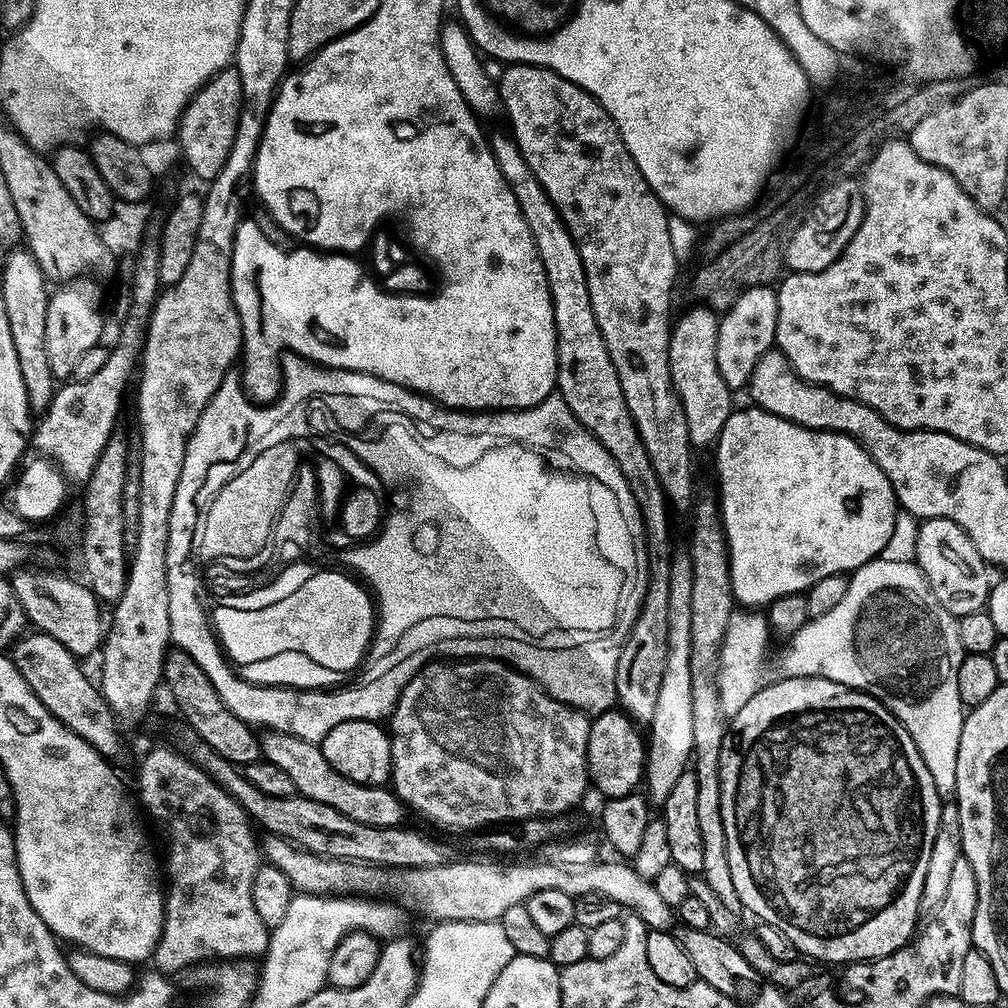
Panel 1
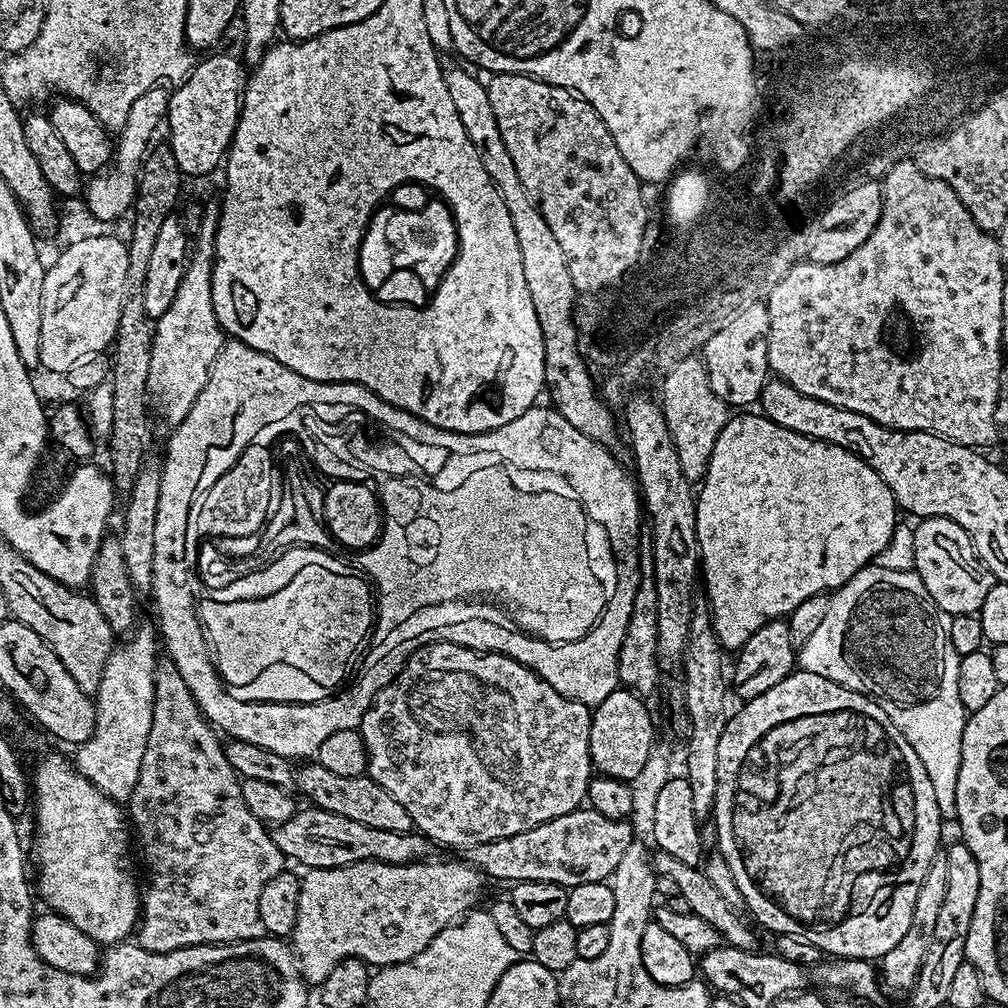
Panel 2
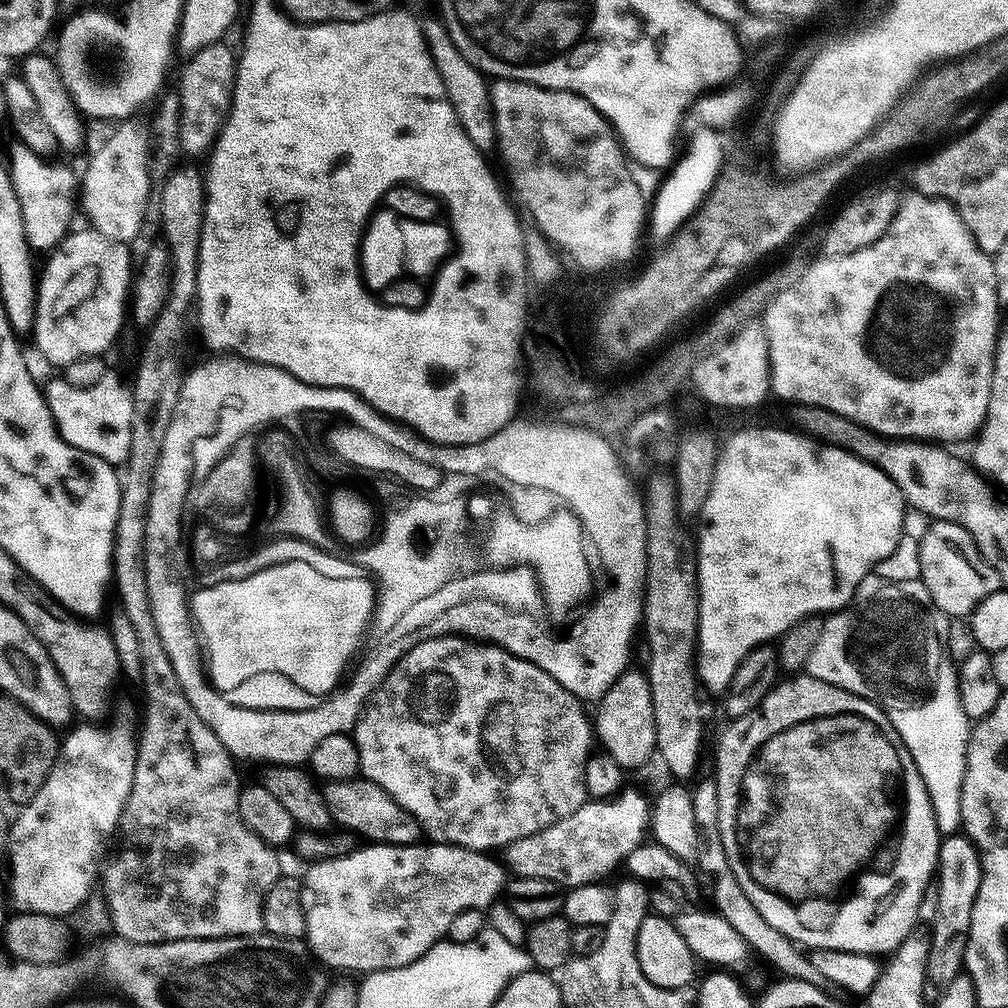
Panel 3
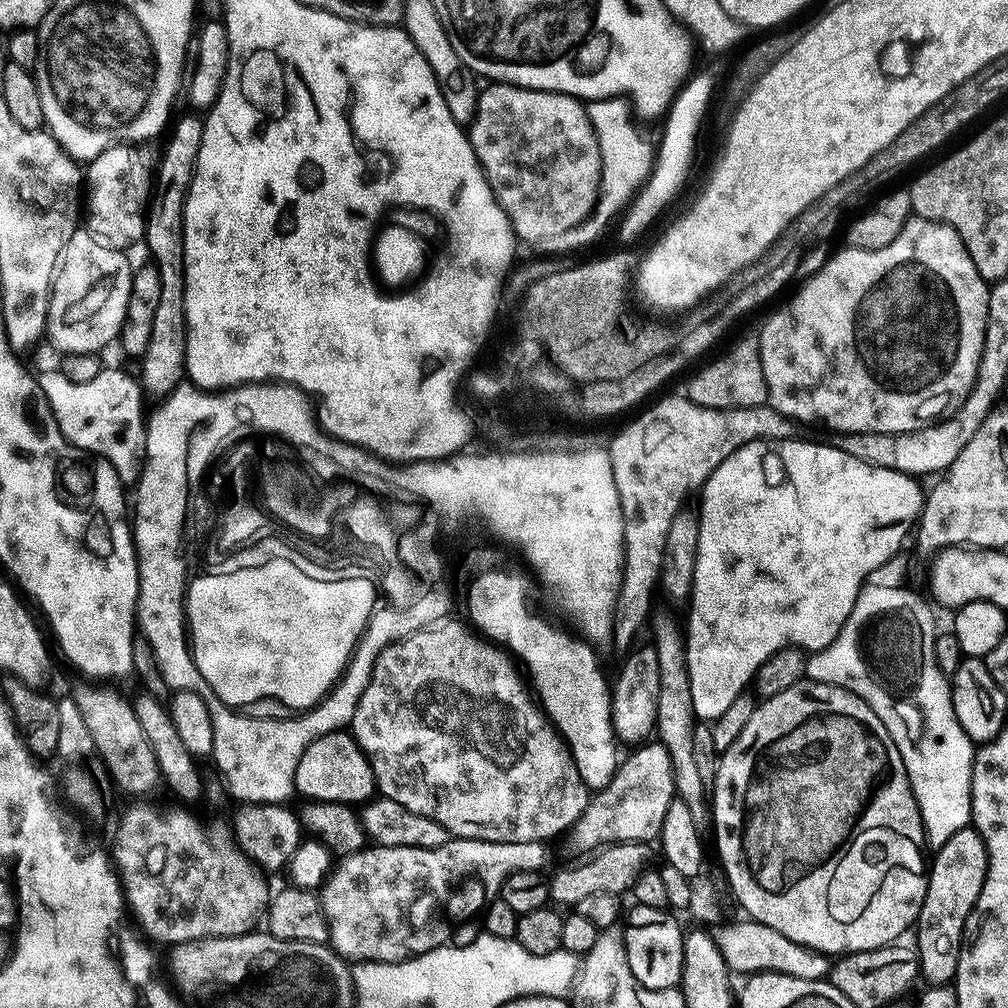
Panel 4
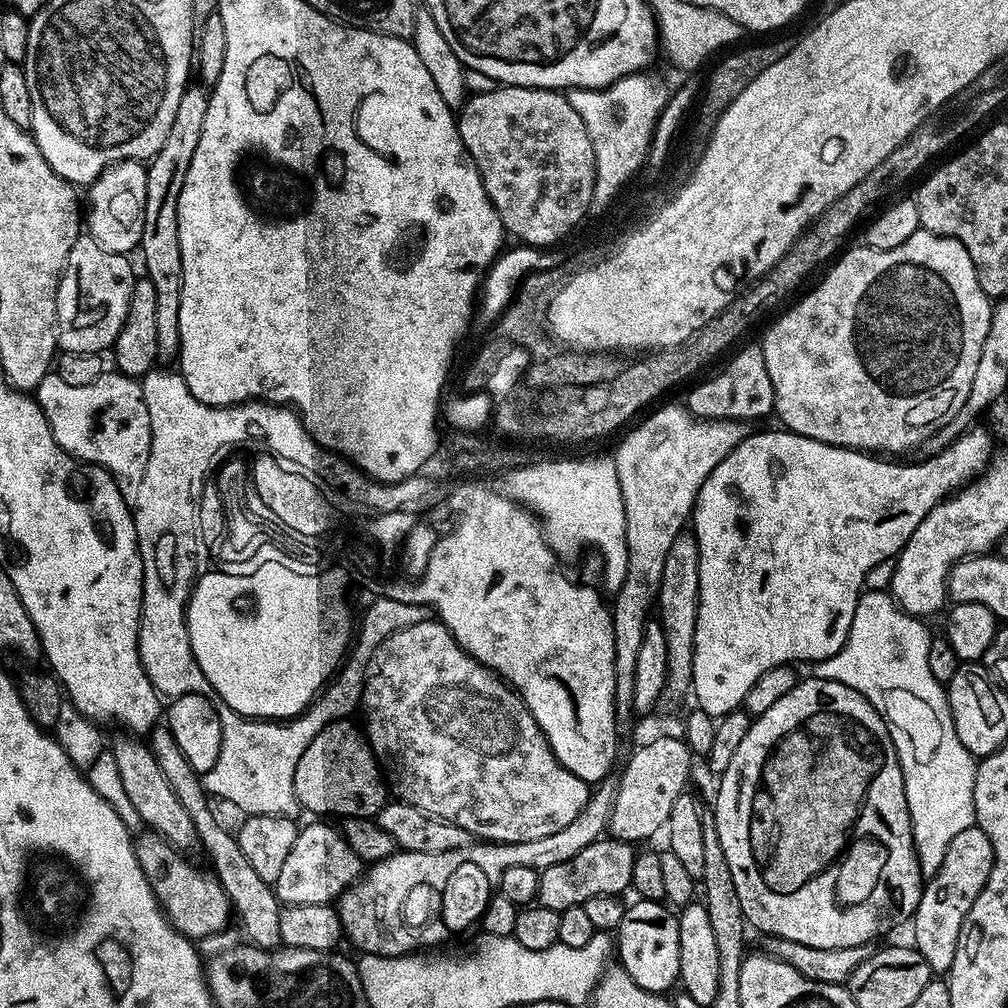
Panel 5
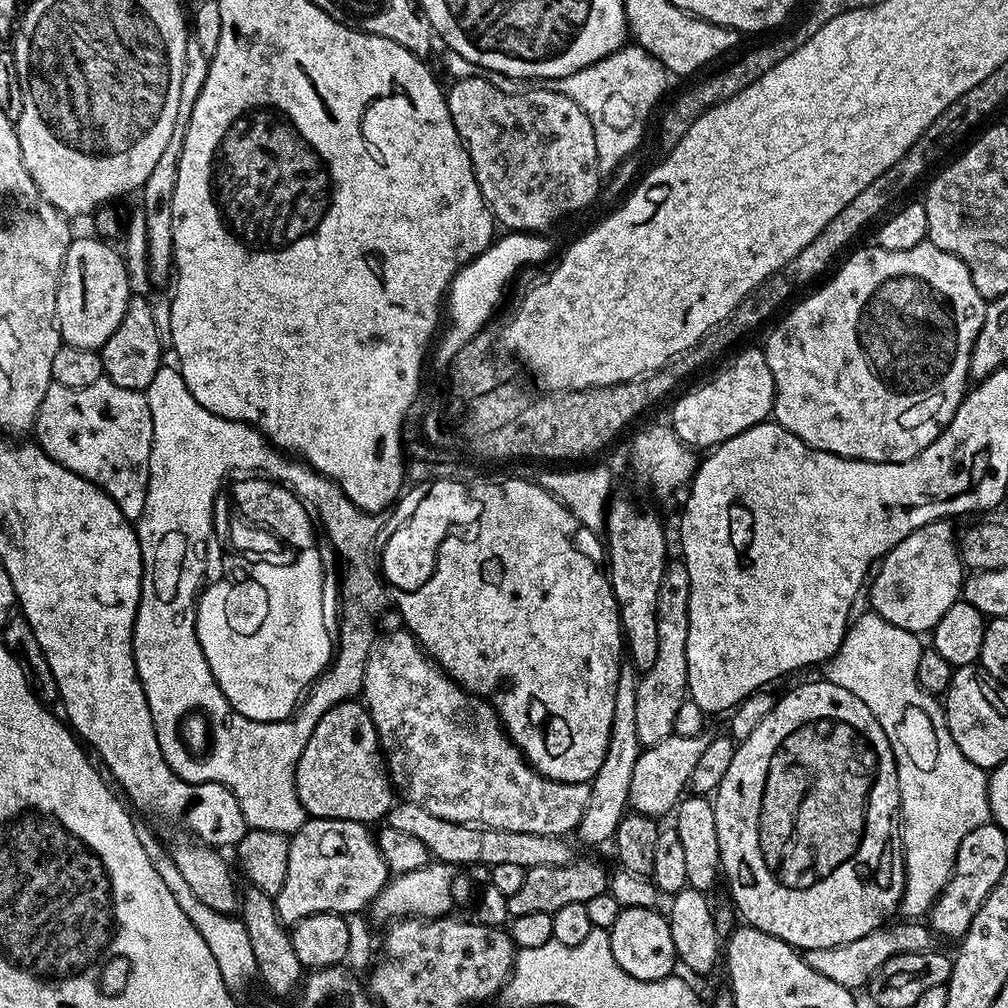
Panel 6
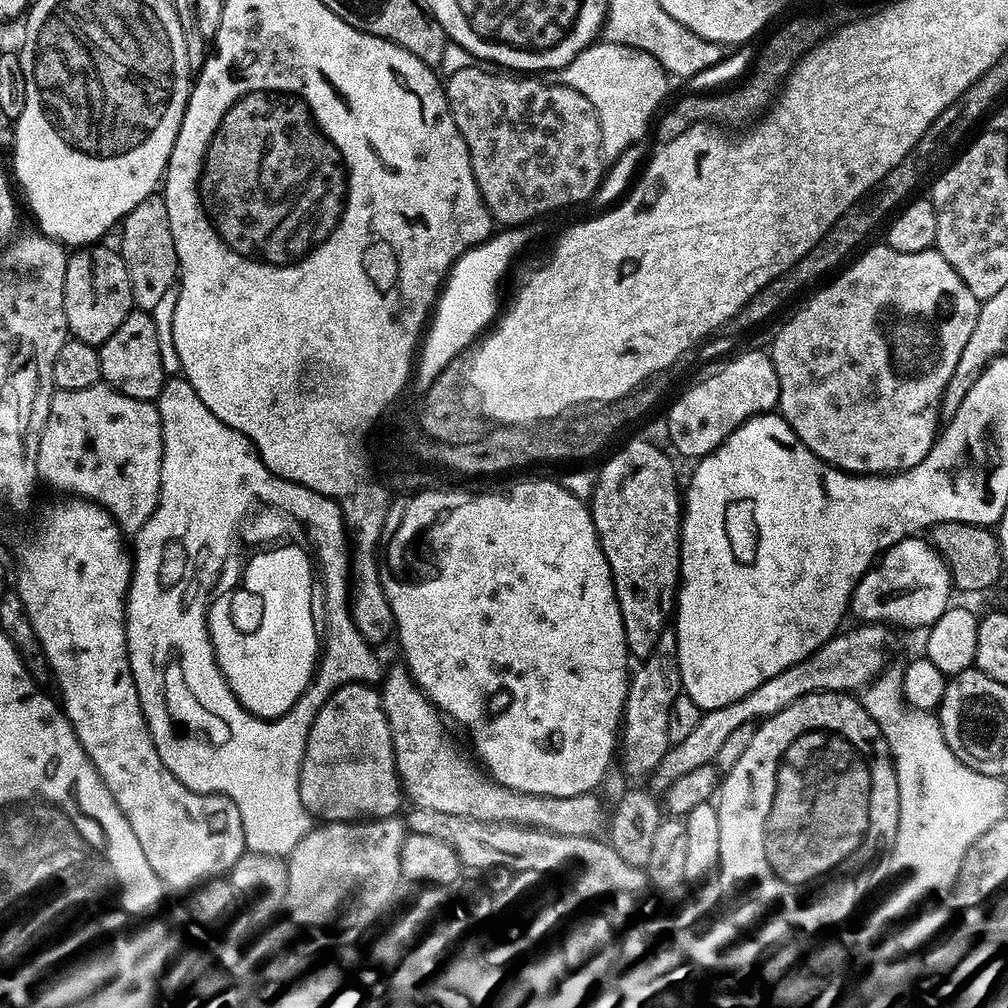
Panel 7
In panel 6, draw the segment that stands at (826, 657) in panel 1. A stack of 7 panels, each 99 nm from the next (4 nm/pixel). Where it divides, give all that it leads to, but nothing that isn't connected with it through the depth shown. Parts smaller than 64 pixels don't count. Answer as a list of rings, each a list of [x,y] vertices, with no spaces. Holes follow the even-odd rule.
[[[871,610],[865,612],[865,616],[858,617],[859,615],[857,615],[851,621],[848,631],[844,633],[844,640],[840,643],[840,648],[832,655],[831,660],[823,665],[822,671],[824,672],[822,672],[822,676],[823,679],[830,681],[834,686],[842,686],[842,690],[850,690],[850,694],[854,694],[854,698],[862,698],[862,702],[866,702],[866,706],[870,706],[870,714],[874,714],[874,718],[878,718],[878,726],[882,726],[882,730],[888,735],[888,741],[896,759],[896,773],[898,774],[898,786],[900,787],[900,819],[902,821],[902,839],[904,842],[904,898],[902,901],[902,912],[908,915],[905,917],[920,918],[923,917],[920,916],[923,912],[925,915],[931,909],[932,903],[935,902],[936,897],[939,896],[941,890],[946,886],[948,879],[952,877],[952,867],[956,861],[958,846],[962,846],[962,838],[966,838],[966,834],[970,834],[970,830],[989,823],[988,776],[985,769],[974,766],[974,762],[970,762],[970,758],[966,758],[962,754],[962,750],[958,750],[958,746],[948,729],[941,701],[937,697],[931,696],[926,690],[922,690],[922,686],[918,682],[918,658],[922,647],[921,637],[915,632],[907,632],[890,622],[886,622],[886,618],[882,618],[877,612]]]

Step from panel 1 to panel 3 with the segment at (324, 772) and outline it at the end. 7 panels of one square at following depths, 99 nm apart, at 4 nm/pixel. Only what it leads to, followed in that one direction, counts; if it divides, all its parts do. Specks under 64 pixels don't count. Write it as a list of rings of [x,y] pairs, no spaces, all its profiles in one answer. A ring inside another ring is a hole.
[[[363,778],[333,781],[325,783],[322,791],[333,821],[357,837],[365,836],[365,841],[377,844],[415,844],[421,839],[422,829],[414,814],[402,810],[402,806],[398,806],[398,802],[394,802],[394,798],[390,798],[390,794],[386,794],[386,790],[374,782]]]

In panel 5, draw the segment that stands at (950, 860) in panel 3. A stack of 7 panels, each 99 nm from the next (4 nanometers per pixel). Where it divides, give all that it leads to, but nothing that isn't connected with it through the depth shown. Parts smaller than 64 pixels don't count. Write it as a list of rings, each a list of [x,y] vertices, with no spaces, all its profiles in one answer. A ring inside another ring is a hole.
[[[973,826],[962,830],[962,834],[958,834],[950,846],[946,846],[946,858],[942,858],[942,866],[938,866],[935,874],[925,883],[910,927],[916,939],[916,951],[926,958],[926,962],[937,973],[946,974],[950,970],[966,914],[970,914],[970,906],[974,906],[978,894],[982,894],[993,866],[994,846],[979,826]]]

